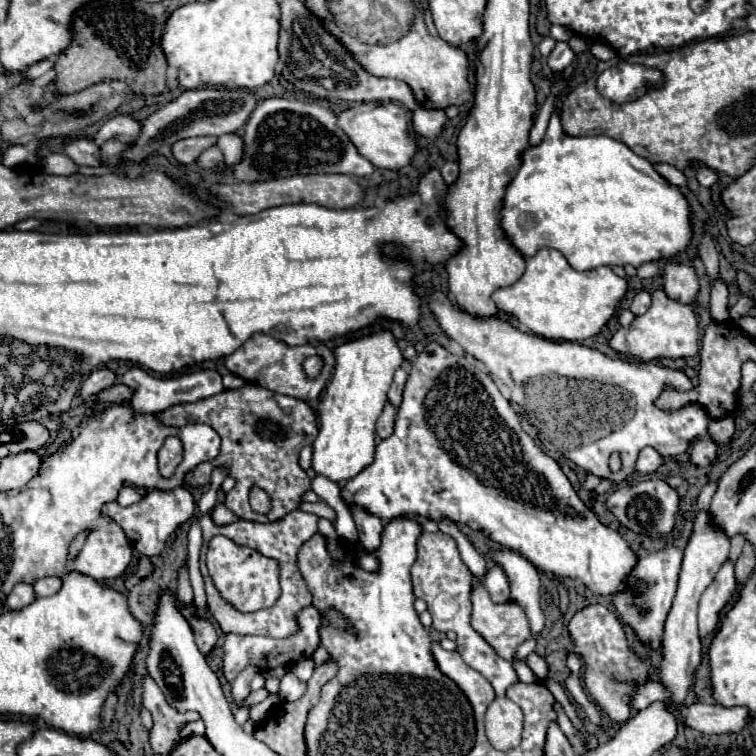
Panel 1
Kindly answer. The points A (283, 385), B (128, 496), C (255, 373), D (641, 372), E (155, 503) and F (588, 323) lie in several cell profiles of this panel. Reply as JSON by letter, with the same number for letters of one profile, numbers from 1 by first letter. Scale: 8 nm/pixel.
{"A":1,"B":2,"C":1,"D":3,"E":4,"F":5}

